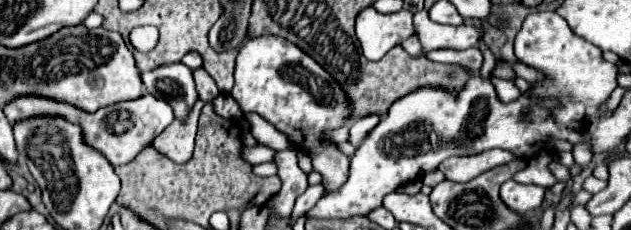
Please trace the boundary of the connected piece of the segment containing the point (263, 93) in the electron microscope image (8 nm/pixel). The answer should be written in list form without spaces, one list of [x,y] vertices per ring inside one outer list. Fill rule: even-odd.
[[[276,35],[250,37],[238,51],[232,97],[244,113],[258,113],[300,149],[310,151],[314,171],[324,177],[326,193],[338,189],[348,177],[348,157],[334,147],[324,147],[322,131],[348,123],[348,101],[340,85],[304,51]]]

